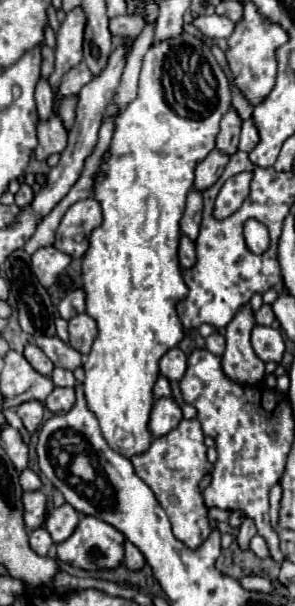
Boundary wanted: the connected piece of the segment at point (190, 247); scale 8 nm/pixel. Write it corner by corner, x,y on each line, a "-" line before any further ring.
188,237
180,239
180,249
178,249
178,257
180,257
180,265
182,269
192,269
196,265
196,251
194,251
194,243

